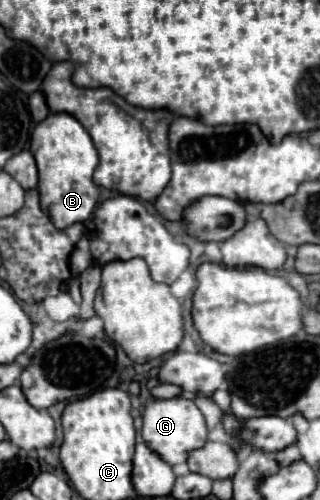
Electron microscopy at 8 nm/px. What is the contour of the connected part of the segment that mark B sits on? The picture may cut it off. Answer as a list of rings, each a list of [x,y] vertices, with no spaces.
[[[66,112],[50,114],[46,120],[36,124],[30,150],[36,158],[40,174],[38,190],[42,210],[50,214],[54,226],[66,228],[74,222],[88,220],[98,204],[98,186],[92,182],[92,174],[98,166],[98,152],[82,124]]]

